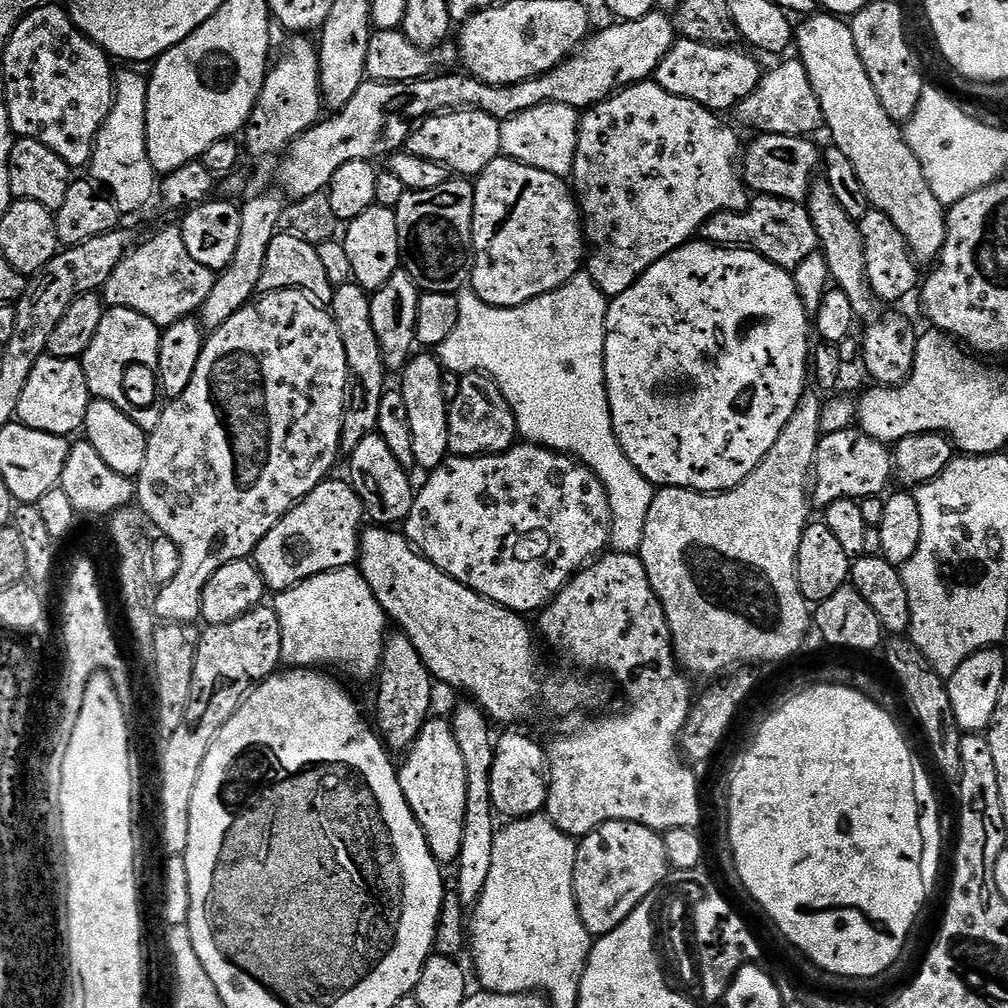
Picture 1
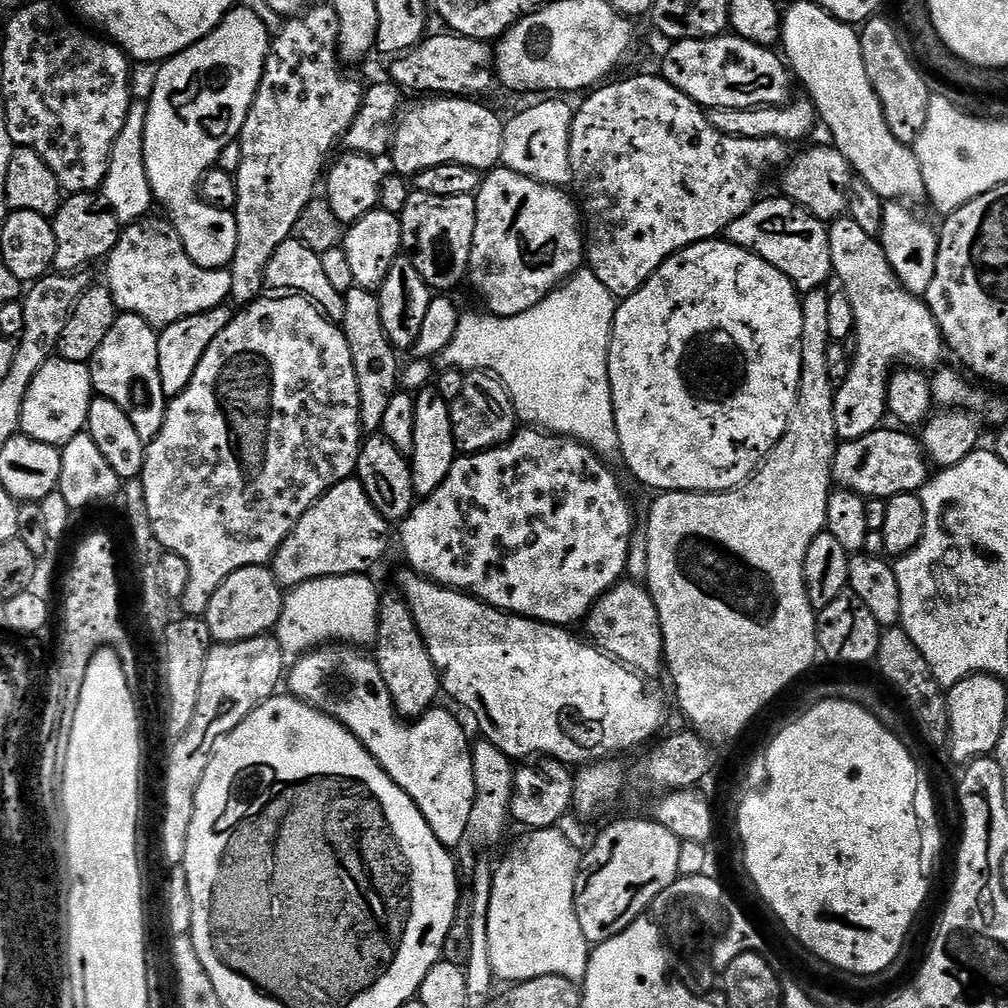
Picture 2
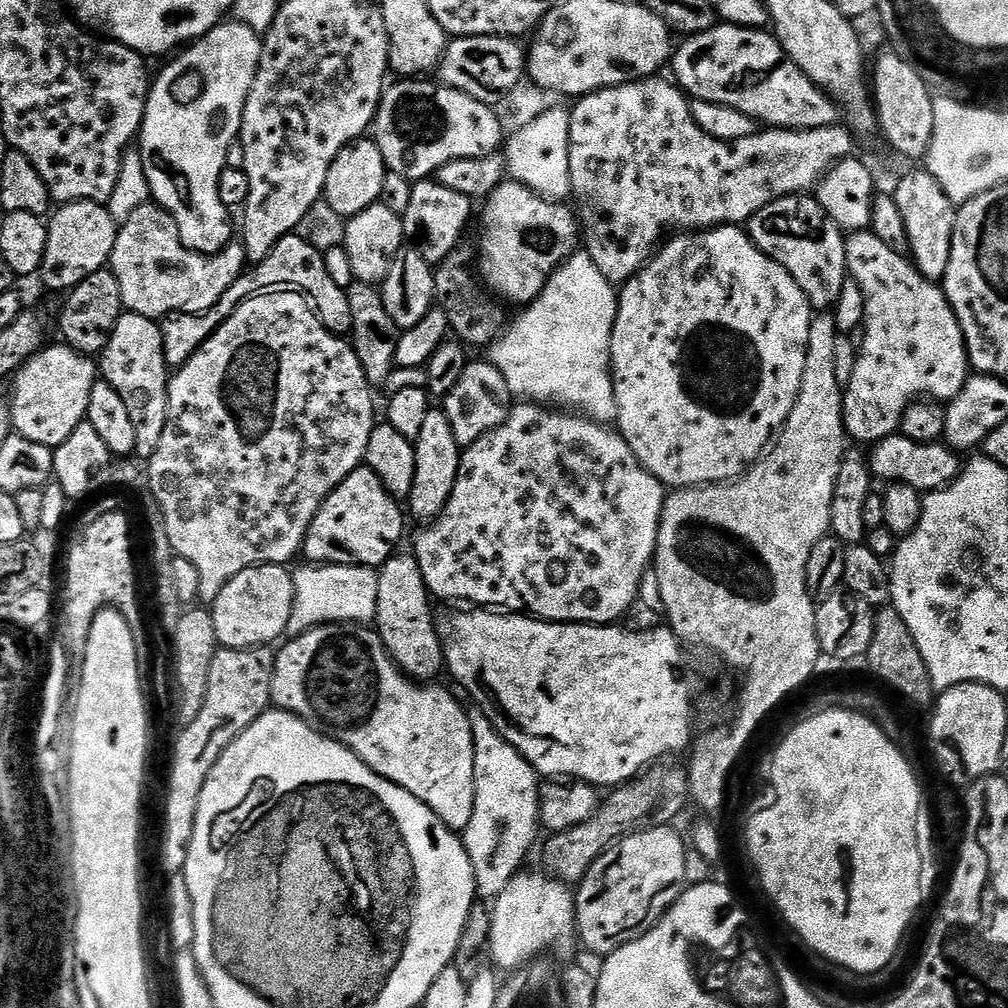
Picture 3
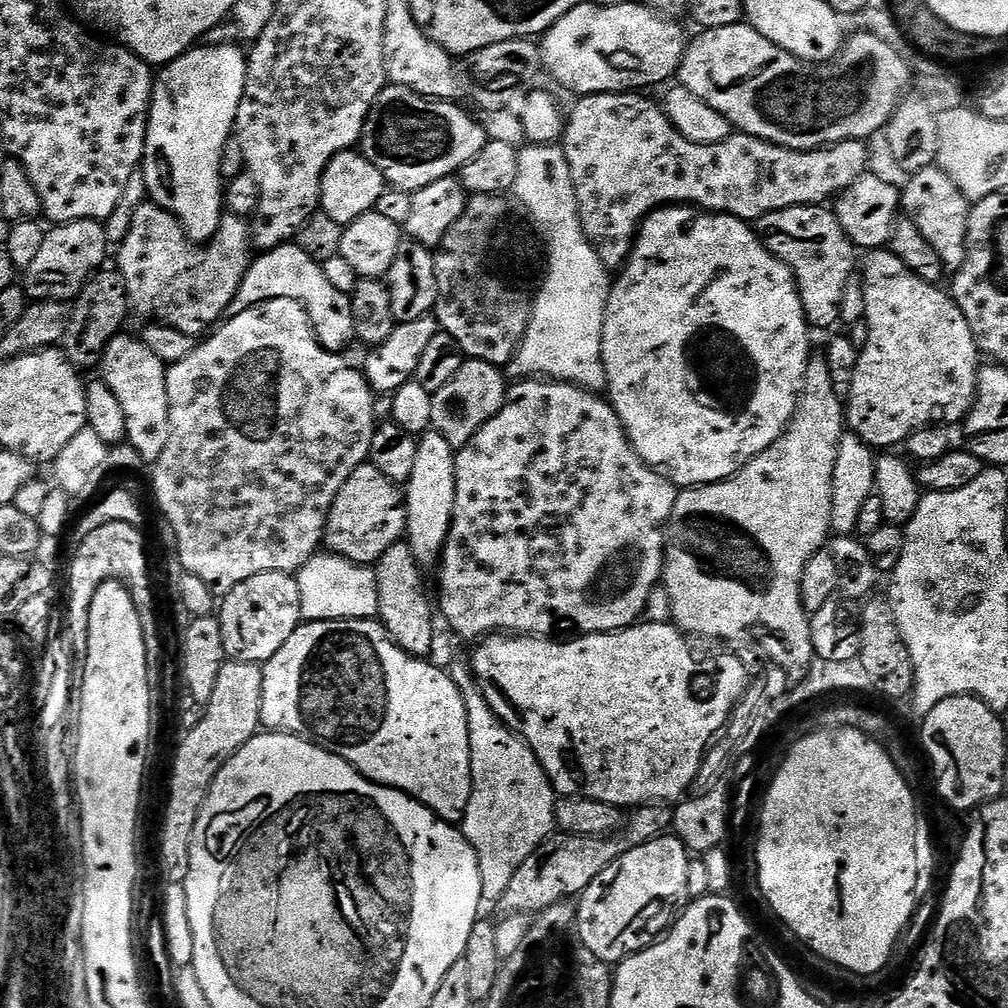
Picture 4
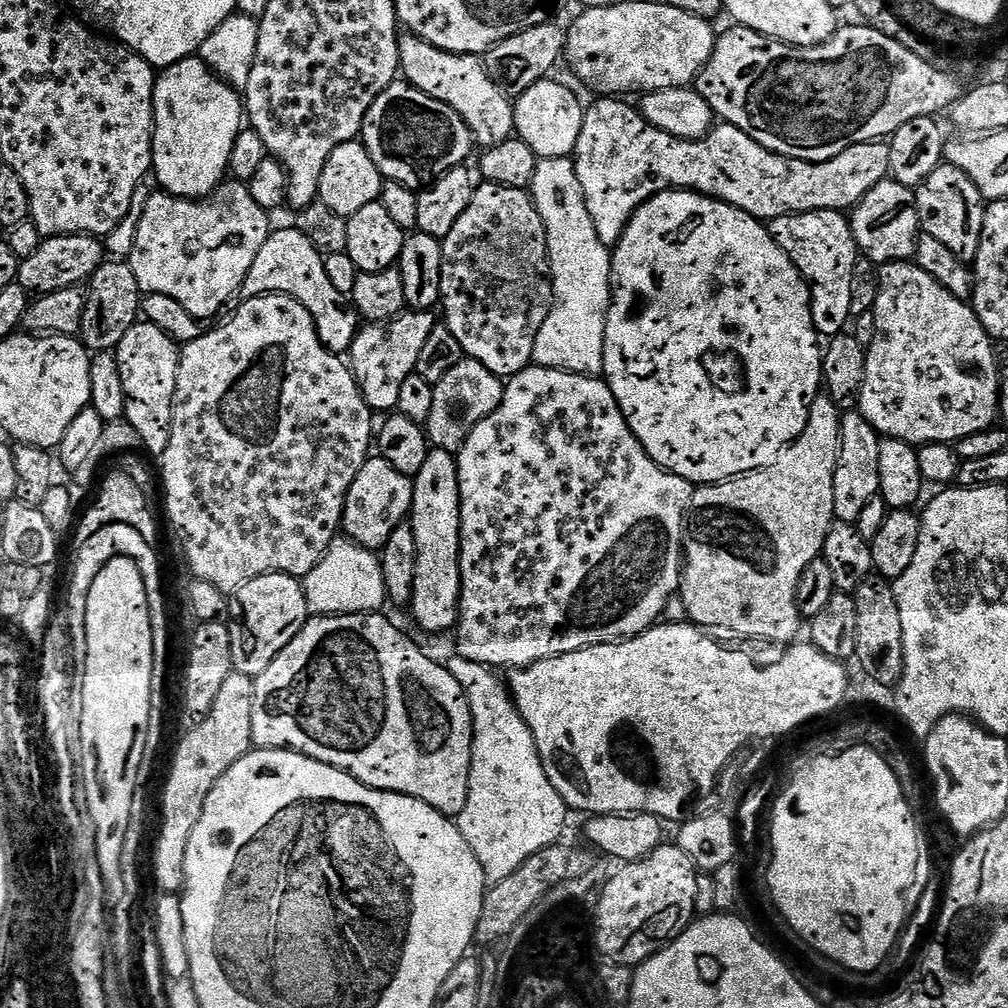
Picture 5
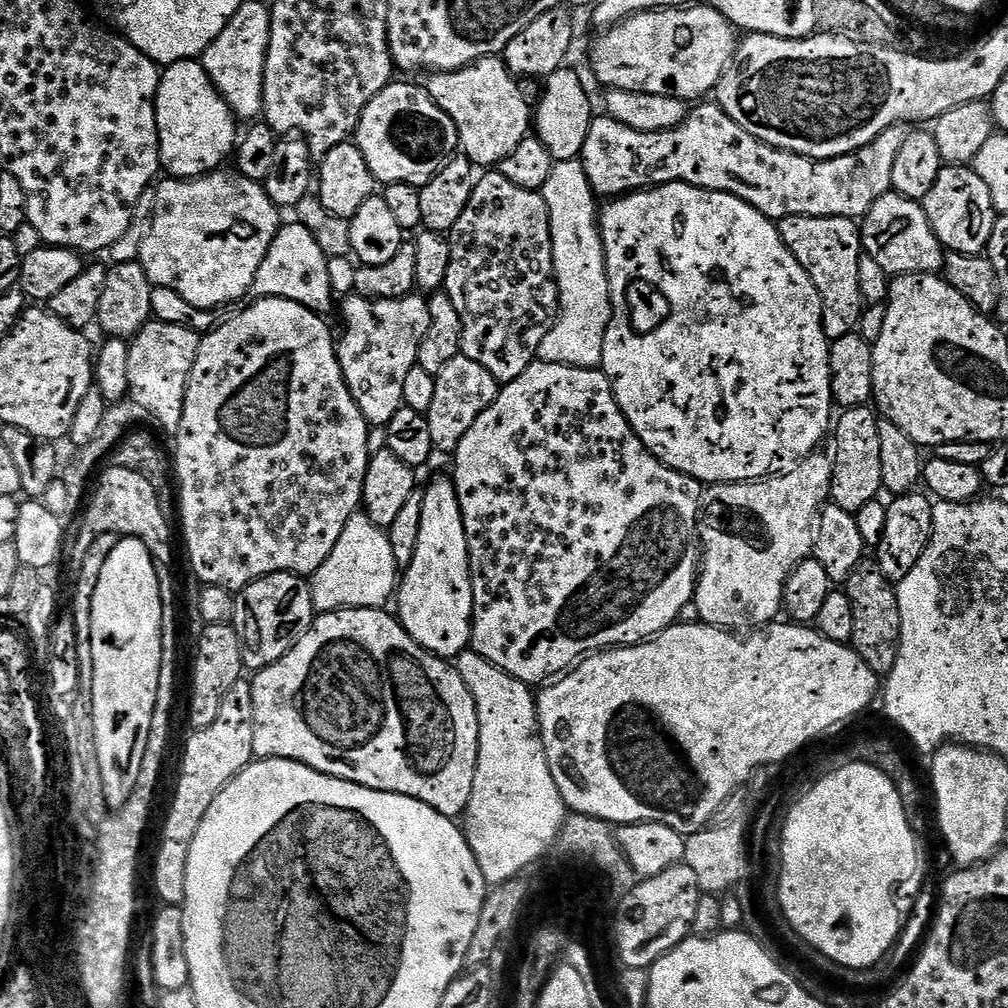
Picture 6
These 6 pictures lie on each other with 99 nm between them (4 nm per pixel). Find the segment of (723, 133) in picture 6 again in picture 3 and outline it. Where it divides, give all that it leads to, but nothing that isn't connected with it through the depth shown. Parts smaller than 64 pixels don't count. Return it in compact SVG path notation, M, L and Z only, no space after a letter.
M660 79L633 80L631 84L620 84L617 88L602 88L588 96L579 97L575 101L576 109L572 108L570 112L572 117L570 122L571 199L576 200L574 211L578 217L579 231L582 233L582 248L594 262L594 266L598 266L598 270L602 270L602 278L606 278L614 286L627 284L648 263L654 249L665 239L664 231L667 228L676 228L672 230L707 230L717 226L743 225L751 216L758 214L758 210L762 210L762 206L766 206L775 200L781 200L784 196L804 194L815 189L816 185L820 183L820 179L837 162L847 160L853 155L852 139L854 139L854 136L844 126L815 128L814 130L768 128L767 130L758 130L752 136L738 138L737 140L726 141L710 138L710 134L706 134L694 122L689 97L682 94L681 89L671 79L668 79L669 81Z

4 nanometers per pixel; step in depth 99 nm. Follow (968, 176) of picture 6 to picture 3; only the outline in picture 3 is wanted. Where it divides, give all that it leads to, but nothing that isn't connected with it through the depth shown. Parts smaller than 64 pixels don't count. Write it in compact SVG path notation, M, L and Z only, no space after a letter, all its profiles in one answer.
M926 170L905 171L898 182L895 198L898 214L902 214L902 222L906 224L908 235L906 248L912 263L926 279L933 282L943 281L946 262L950 262L950 246L954 234L957 205L952 203L946 190L938 186L938 178L934 178L934 174Z

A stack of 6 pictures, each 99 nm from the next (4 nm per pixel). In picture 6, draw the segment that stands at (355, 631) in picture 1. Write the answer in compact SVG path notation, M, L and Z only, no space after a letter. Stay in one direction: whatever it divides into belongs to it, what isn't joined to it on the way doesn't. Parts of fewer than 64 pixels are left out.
M363 514L346 522L342 538L330 550L330 558L310 577L312 606L317 613L336 612L339 608L384 608L398 587L398 569L394 550L390 550L387 531Z

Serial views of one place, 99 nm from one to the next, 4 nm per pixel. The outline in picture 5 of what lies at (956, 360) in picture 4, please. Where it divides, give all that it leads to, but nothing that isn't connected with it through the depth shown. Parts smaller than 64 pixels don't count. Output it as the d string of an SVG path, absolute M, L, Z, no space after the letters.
M896 260L893 264L879 265L878 271L880 273L880 289L874 309L877 334L872 345L866 350L868 354L866 358L866 378L862 382L858 401L858 411L866 418L866 422L870 422L870 426L874 426L874 430L879 432L881 437L901 440L913 446L921 444L952 446L955 445L957 440L993 427L1000 415L1000 373L1002 365L996 361L997 345L982 326L980 319L977 318L976 311L972 309L971 303L954 298L954 294L950 294L938 281L930 278L930 274L926 274L926 270L922 270L915 262Z

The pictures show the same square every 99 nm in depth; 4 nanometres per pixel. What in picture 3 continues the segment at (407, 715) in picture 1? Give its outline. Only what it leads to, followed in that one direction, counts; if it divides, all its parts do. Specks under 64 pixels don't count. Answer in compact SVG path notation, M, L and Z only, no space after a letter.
M393 554L381 564L378 578L378 606L376 607L375 631L380 634L389 658L396 667L417 682L432 682L439 672L445 671L444 648L440 645L440 636L436 633L436 620L432 616L433 597L424 585L422 572L415 555L400 556Z

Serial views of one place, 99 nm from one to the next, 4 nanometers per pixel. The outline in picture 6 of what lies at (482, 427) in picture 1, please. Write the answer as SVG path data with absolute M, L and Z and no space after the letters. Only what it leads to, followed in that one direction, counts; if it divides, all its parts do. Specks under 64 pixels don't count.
M463 354L455 356L435 378L434 403L426 413L432 447L437 453L452 454L462 438L466 438L466 430L470 430L470 426L474 426L474 422L478 422L478 418L482 418L482 414L495 402L502 385L490 370L478 366L478 362Z

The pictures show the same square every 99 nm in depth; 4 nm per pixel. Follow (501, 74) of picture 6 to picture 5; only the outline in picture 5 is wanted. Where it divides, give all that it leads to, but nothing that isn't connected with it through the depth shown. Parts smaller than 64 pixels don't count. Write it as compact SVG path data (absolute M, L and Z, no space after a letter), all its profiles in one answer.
M419 38L411 42L413 52L404 50L400 54L400 72L407 83L422 90L422 94L430 94L430 98L438 98L438 102L446 102L451 106L466 122L473 141L481 149L493 148L513 139L516 130L513 101L509 93L490 78L479 55L440 52Z

